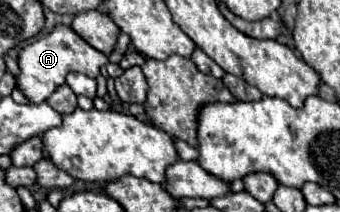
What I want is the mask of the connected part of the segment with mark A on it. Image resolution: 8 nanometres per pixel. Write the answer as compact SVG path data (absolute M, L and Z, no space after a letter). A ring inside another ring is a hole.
M57 25L49 35L39 37L37 41L33 41L31 45L27 45L21 53L19 53L19 77L17 77L17 87L21 89L21 93L33 101L33 103L43 103L59 85L65 83L65 75L69 71L77 71L77 73L87 73L89 77L97 77L101 65L109 63L107 55L89 47L71 27L65 25Z

